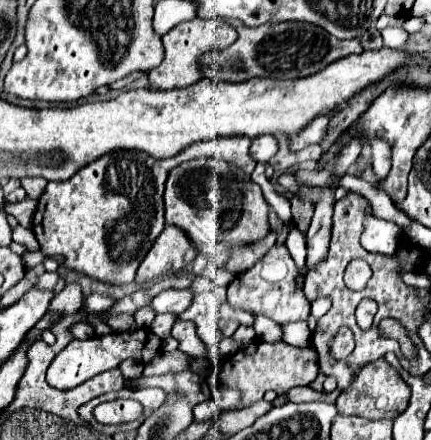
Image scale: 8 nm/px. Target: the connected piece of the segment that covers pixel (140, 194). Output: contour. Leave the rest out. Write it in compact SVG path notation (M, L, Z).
M219 136L195 142L165 160L137 150L115 150L93 160L65 182L49 182L33 220L41 252L63 254L67 268L101 282L119 286L133 282L137 266L165 228L163 192L169 172L185 160L217 156L251 174L255 162L249 158L249 142L249 136Z

